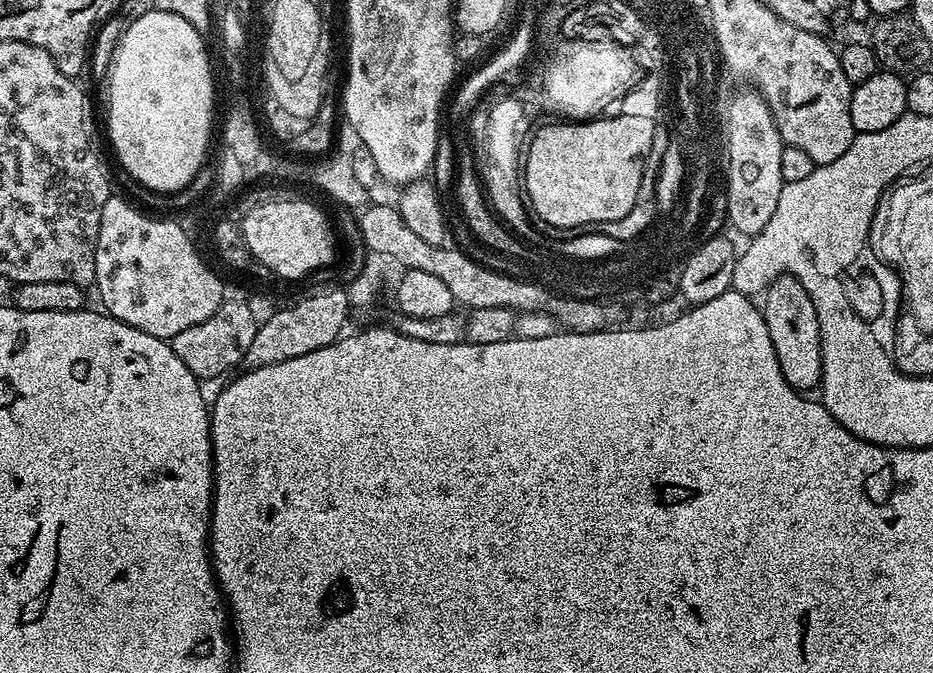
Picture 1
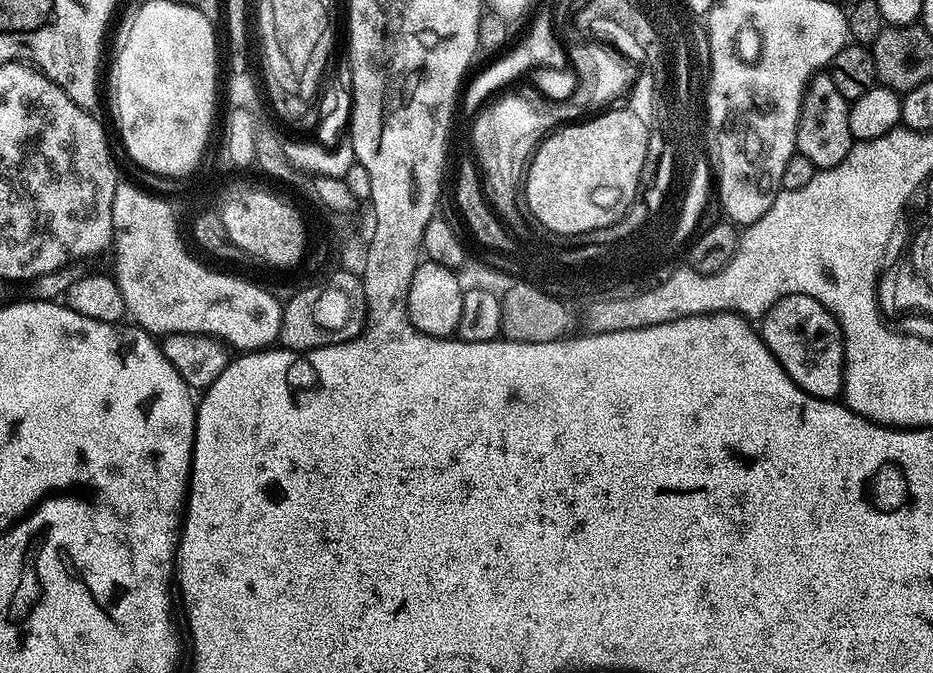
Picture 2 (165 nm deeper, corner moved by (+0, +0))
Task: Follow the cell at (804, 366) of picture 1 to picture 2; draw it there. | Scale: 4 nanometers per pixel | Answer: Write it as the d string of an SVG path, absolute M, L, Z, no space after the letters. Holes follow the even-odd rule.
M789 292L780 298L759 321L758 331L764 345L802 391L823 400L836 400L844 386L844 335L840 323L822 302L806 294Z

